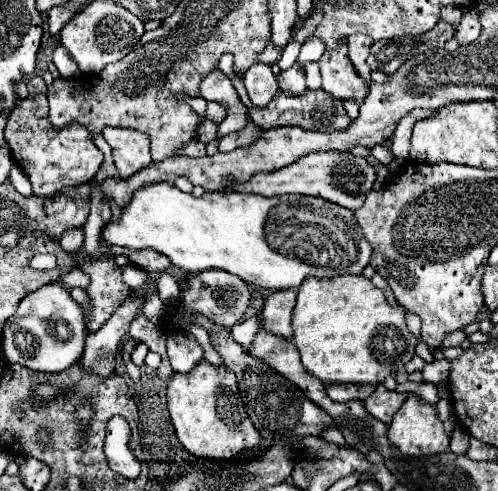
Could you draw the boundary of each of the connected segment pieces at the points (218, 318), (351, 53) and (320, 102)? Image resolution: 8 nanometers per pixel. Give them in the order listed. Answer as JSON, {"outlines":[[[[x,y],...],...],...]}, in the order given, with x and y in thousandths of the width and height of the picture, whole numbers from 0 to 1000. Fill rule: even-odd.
{"outlines":[[[[418,550],[418,554],[378,562],[378,587],[365,595],[361,619],[378,631],[410,640],[414,648],[422,648],[438,664],[466,668],[470,660],[490,652],[498,623],[502,623],[502,607],[506,607],[506,591],[490,570],[482,570],[478,562],[466,562],[458,554]]],[[[707,69],[699,77],[699,118],[711,130],[719,155],[727,155],[739,175],[747,175],[747,163],[743,163],[743,138],[735,134],[735,114],[743,106],[747,86],[751,81],[743,73],[731,73],[731,69]]],[[[610,183],[598,196],[562,187],[562,196],[554,196],[554,204],[546,204],[546,212],[538,212],[534,220],[506,220],[506,224],[498,224],[498,232],[518,253],[518,261],[534,261],[534,265],[554,261],[554,257],[602,257],[602,261],[627,265],[627,269],[675,269],[675,265],[699,261],[699,253],[703,253],[699,236],[687,220],[687,204],[667,200],[651,183]]]]}

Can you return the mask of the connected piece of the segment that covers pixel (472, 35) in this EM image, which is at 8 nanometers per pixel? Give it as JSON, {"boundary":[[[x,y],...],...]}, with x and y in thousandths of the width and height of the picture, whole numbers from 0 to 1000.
{"boundary":[[[944,16],[928,33],[928,45],[920,49],[912,77],[920,81],[920,90],[944,90],[964,73],[964,61],[968,61],[968,53],[964,53],[964,41],[960,41],[960,20]]]}

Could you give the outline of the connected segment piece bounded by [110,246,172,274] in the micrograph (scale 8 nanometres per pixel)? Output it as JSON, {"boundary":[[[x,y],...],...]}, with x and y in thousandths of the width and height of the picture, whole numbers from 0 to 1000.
{"boundary":[[[221,501],[221,513],[225,513],[229,521],[253,517],[273,542],[289,546],[293,554],[313,554],[313,558],[321,558],[321,554],[329,554],[329,550],[337,550],[337,546],[345,542],[341,530],[337,530],[329,517],[317,517],[317,513],[309,513],[309,509],[257,509],[257,505]]]}

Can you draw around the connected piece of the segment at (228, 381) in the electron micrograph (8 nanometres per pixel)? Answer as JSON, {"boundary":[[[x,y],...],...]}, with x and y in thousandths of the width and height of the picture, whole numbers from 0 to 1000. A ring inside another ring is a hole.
{"boundary":[[[406,733],[378,762],[349,762],[341,770],[341,778],[337,778],[337,835],[341,835],[349,876],[353,876],[353,892],[378,921],[386,921],[398,933],[462,937],[462,933],[478,933],[490,916],[510,916],[522,908],[522,884],[490,835],[490,823],[486,823],[478,786],[474,786],[474,766],[466,758],[458,758],[454,749],[430,749],[414,733]]]}

